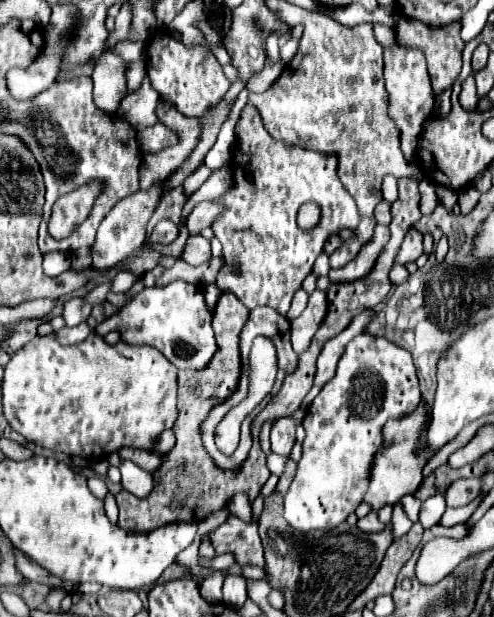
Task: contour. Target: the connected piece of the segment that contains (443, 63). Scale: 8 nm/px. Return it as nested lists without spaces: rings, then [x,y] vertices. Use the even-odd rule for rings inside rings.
[[[401,18],[395,26],[395,32],[397,32],[397,42],[403,44],[403,48],[421,48],[421,52],[425,54],[435,96],[439,96],[443,90],[453,86],[453,82],[457,80],[457,76],[461,72],[461,52],[465,48],[465,42],[461,40],[459,22],[445,24],[445,26],[427,26],[413,18]]]

